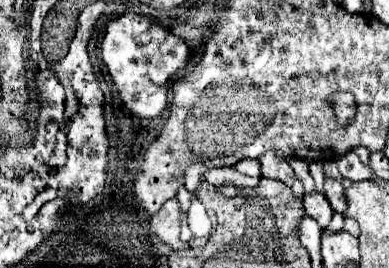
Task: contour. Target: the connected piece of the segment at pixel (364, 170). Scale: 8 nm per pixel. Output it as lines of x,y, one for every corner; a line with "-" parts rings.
349,150
347,154
343,154
343,156
337,160
337,168
339,168
341,176
343,176
343,178
349,178
349,180
373,178
373,176
371,176
371,170
359,160
359,156
355,154
355,150

